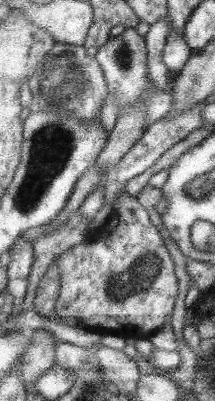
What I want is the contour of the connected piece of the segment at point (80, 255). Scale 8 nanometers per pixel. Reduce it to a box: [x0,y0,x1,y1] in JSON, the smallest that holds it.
[53,191,179,339]

